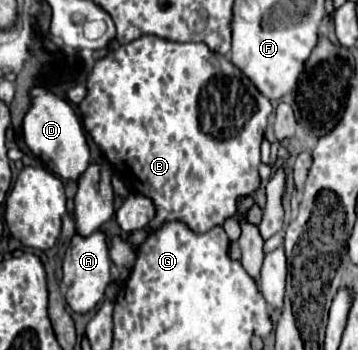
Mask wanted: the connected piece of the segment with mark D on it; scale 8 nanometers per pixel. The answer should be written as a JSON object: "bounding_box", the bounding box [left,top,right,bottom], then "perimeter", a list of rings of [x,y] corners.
{"bounding_box":[23,88,89,180],"perimeter":[[[45,88],[31,90],[31,108],[23,118],[23,140],[29,150],[43,160],[43,164],[61,180],[79,180],[89,168],[89,146],[83,126],[71,104]]]}

